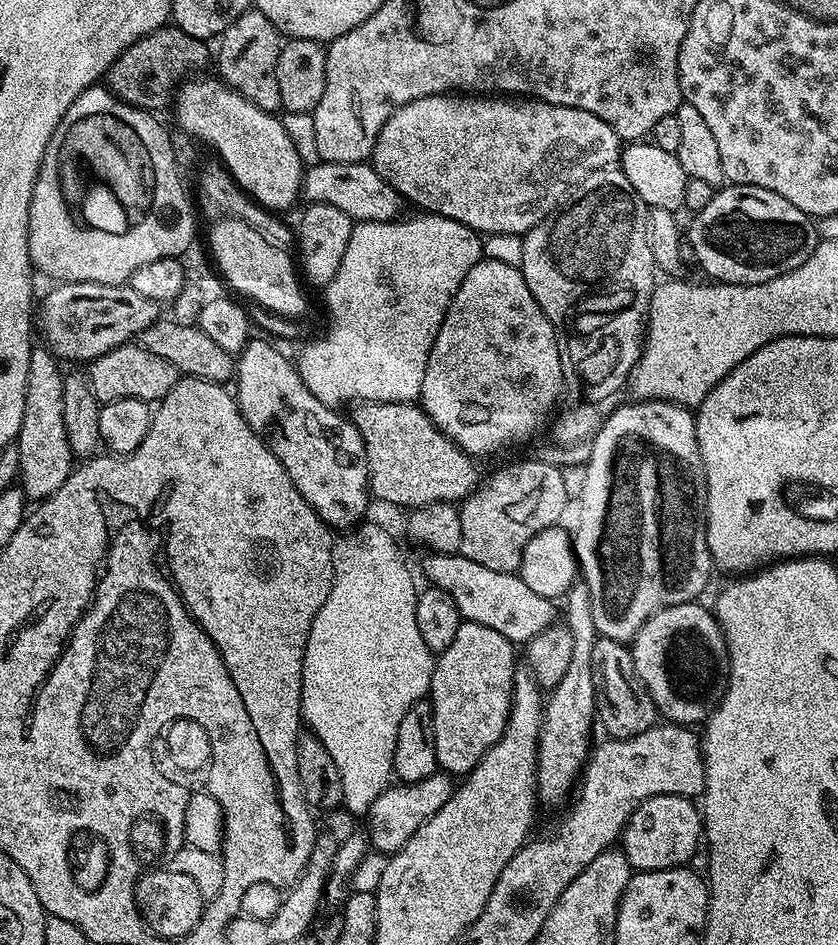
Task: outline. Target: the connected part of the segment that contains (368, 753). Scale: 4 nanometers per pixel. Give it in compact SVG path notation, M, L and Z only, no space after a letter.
M364 522L351 534L335 541L332 545L332 585L330 594L326 594L326 602L322 602L322 610L314 618L310 626L310 634L306 638L306 654L302 662L302 690L300 691L300 715L303 723L315 734L330 750L330 758L334 758L334 766L338 766L338 774L342 777L343 807L352 812L367 813L369 806L390 786L394 773L394 746L398 742L398 726L402 718L406 718L406 710L414 706L414 702L425 699L429 695L432 686L432 666L434 653L428 649L426 642L422 642L422 633L418 630L418 614L416 613L416 597L418 587L412 581L412 572L396 545L396 540L380 524L368 524Z

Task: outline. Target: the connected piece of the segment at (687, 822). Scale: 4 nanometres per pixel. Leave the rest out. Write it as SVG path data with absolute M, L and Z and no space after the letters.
M662 794L643 800L630 814L620 833L619 847L626 854L630 866L636 872L657 872L678 868L689 863L688 859L702 844L702 812L686 796Z

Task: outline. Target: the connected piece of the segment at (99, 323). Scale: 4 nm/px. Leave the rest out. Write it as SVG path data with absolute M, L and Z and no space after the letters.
M63 282L52 286L44 296L44 301L38 304L38 336L43 347L47 348L57 360L97 360L102 354L114 350L118 346L135 341L152 323L161 319L161 305L150 298L142 298L142 294L134 294L130 286L123 284L99 284L98 282L78 282L65 284Z

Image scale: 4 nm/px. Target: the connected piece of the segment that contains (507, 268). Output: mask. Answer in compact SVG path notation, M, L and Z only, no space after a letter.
M488 259L479 260L470 270L470 274L466 274L466 278L458 286L448 307L446 318L434 338L434 346L430 350L430 358L426 366L426 378L422 378L422 390L418 397L420 407L434 422L434 426L438 426L438 430L442 430L442 434L446 438L453 440L460 449L473 458L484 456L487 452L496 452L499 448L506 447L507 444L516 444L519 440L530 439L543 426L544 419L548 415L550 415L549 417L553 415L552 407L555 406L560 392L562 396L562 389L566 384L566 364L562 356L560 360L562 349L556 327L546 318L546 314L538 306L538 302L534 302L534 294L530 294L530 286L526 286L526 278L520 273L520 269L515 263L507 264L504 260Z

